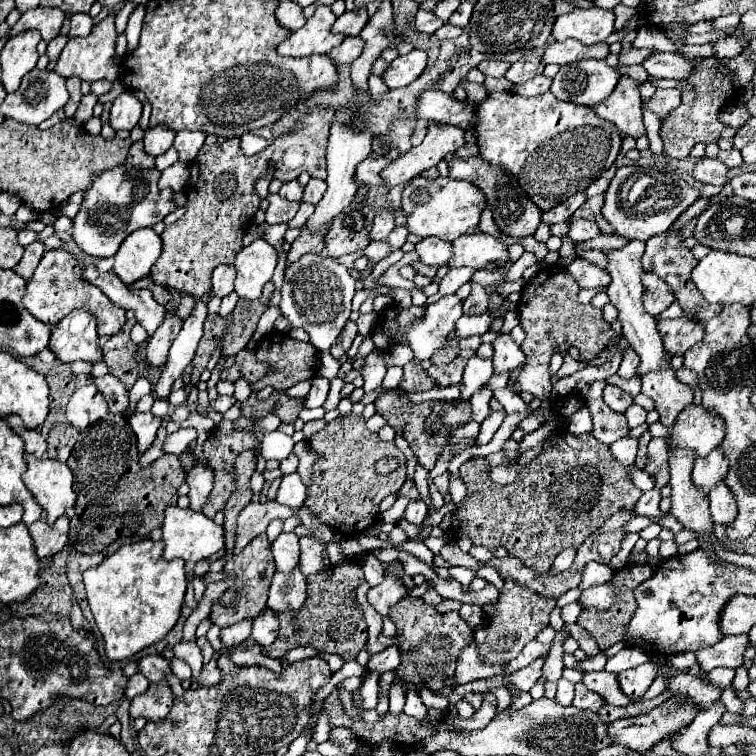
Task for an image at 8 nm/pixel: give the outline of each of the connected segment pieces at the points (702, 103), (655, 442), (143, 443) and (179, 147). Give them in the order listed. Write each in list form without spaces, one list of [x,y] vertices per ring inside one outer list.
[[[714,57],[700,59],[696,63],[696,71],[692,73],[692,77],[688,77],[688,83],[692,83],[694,89],[682,91],[682,105],[662,121],[660,137],[664,141],[666,155],[672,159],[684,159],[692,151],[692,147],[700,141],[710,143],[720,139],[720,131],[724,129],[724,125],[718,121],[718,113],[728,101],[734,99],[734,93],[736,93],[736,89],[728,81],[726,67]]]
[[[652,439],[648,445],[648,463],[646,469],[656,477],[656,487],[662,489],[668,485],[668,443],[666,439]]]
[[[136,411],[136,413],[128,419],[128,423],[130,423],[132,431],[136,433],[140,453],[144,453],[148,447],[152,447],[162,419],[160,419],[160,417],[154,417],[150,411],[148,411],[148,413],[138,413],[138,411]]]
[[[180,131],[180,133],[176,133],[174,147],[180,153],[180,161],[190,163],[198,155],[198,151],[202,149],[204,139],[206,139],[206,133],[200,133],[200,131]]]

